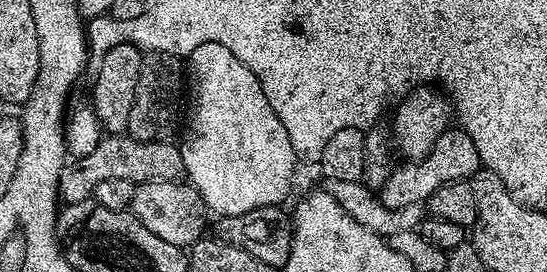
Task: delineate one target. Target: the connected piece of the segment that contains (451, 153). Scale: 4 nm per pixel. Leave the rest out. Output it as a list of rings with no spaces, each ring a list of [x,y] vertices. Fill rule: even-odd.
[[[449,130],[441,134],[441,138],[437,138],[433,150],[424,160],[407,162],[402,166],[404,168],[399,166],[394,169],[383,188],[377,192],[379,201],[390,208],[423,204],[431,197],[433,190],[458,180],[470,181],[481,168],[477,146],[473,146],[473,138],[469,138],[469,134],[462,130]]]

